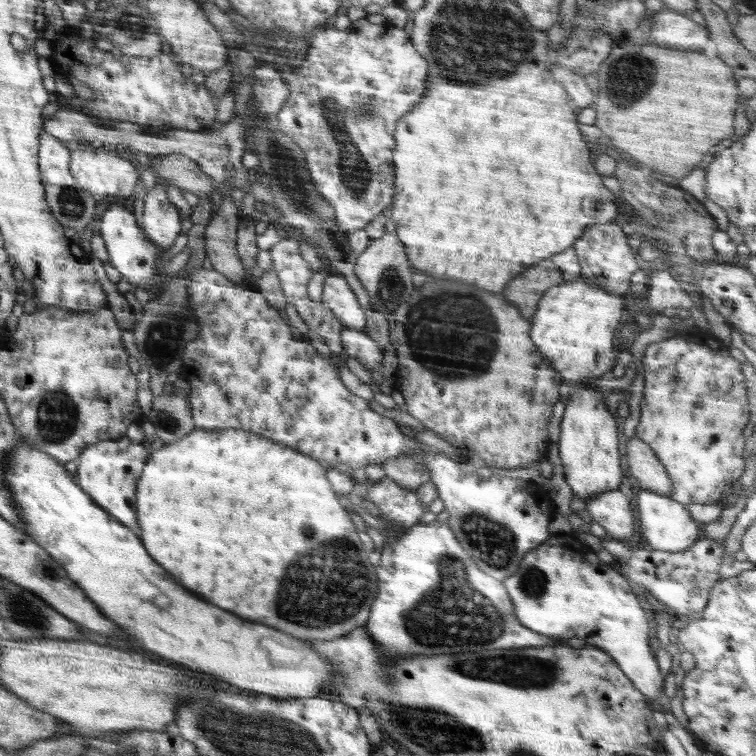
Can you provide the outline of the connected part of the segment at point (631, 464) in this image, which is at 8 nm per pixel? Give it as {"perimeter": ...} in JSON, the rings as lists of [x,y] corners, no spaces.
{"perimeter":[[[640,438],[628,439],[626,462],[627,475],[634,477],[640,483],[641,489],[648,489],[660,495],[672,492],[672,482],[669,480],[666,468],[660,463],[652,448]]]}

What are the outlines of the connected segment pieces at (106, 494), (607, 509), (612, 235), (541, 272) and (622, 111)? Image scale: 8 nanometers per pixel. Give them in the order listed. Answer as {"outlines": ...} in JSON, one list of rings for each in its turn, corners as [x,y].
{"outlines":[[[[127,437],[108,440],[84,448],[75,472],[83,491],[87,492],[100,508],[106,509],[116,520],[132,528],[137,536],[140,527],[136,523],[136,484],[150,455],[140,443],[134,444]]],[[[619,488],[596,493],[585,504],[591,518],[604,527],[607,537],[624,540],[632,536],[635,517],[628,498]]],[[[615,222],[587,226],[584,234],[574,242],[572,247],[578,257],[580,277],[584,277],[592,285],[606,289],[609,293],[624,295],[628,292],[630,276],[639,270],[638,263],[641,260],[628,236]]],[[[548,257],[520,273],[518,278],[510,280],[502,294],[506,300],[514,302],[524,319],[531,320],[542,295],[563,281],[562,271]]],[[[621,41],[599,65],[598,102],[595,102],[595,125],[614,146],[628,152],[654,172],[683,179],[702,160],[710,148],[734,135],[734,116],[740,98],[736,76],[721,60],[708,58],[700,50],[673,49],[658,44],[634,46]]]]}

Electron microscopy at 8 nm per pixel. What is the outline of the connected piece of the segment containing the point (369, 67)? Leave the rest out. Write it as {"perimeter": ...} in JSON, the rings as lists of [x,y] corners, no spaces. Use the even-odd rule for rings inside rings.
{"perimeter":[[[366,17],[352,21],[350,26],[345,30],[337,30],[331,24],[321,27],[307,41],[306,56],[304,62],[302,62],[302,66],[300,68],[294,67],[293,70],[287,70],[287,72],[279,72],[280,77],[286,80],[286,86],[290,90],[290,94],[275,117],[276,124],[304,152],[306,168],[308,168],[310,178],[312,178],[312,182],[316,186],[316,192],[334,209],[336,226],[342,232],[348,233],[363,230],[378,214],[382,213],[388,205],[394,202],[395,174],[394,163],[392,162],[393,152],[396,148],[394,126],[396,126],[398,118],[402,118],[406,112],[410,112],[412,106],[422,98],[422,94],[424,94],[424,82],[426,82],[426,72],[428,72],[426,60],[416,52],[412,41],[409,39],[409,35],[404,29],[396,27],[390,22],[373,24]]]}

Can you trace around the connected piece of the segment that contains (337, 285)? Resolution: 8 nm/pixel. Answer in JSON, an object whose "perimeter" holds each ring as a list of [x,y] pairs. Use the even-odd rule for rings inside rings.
{"perimeter":[[[327,274],[324,280],[322,303],[345,328],[365,330],[367,315],[348,281],[342,275]]]}

